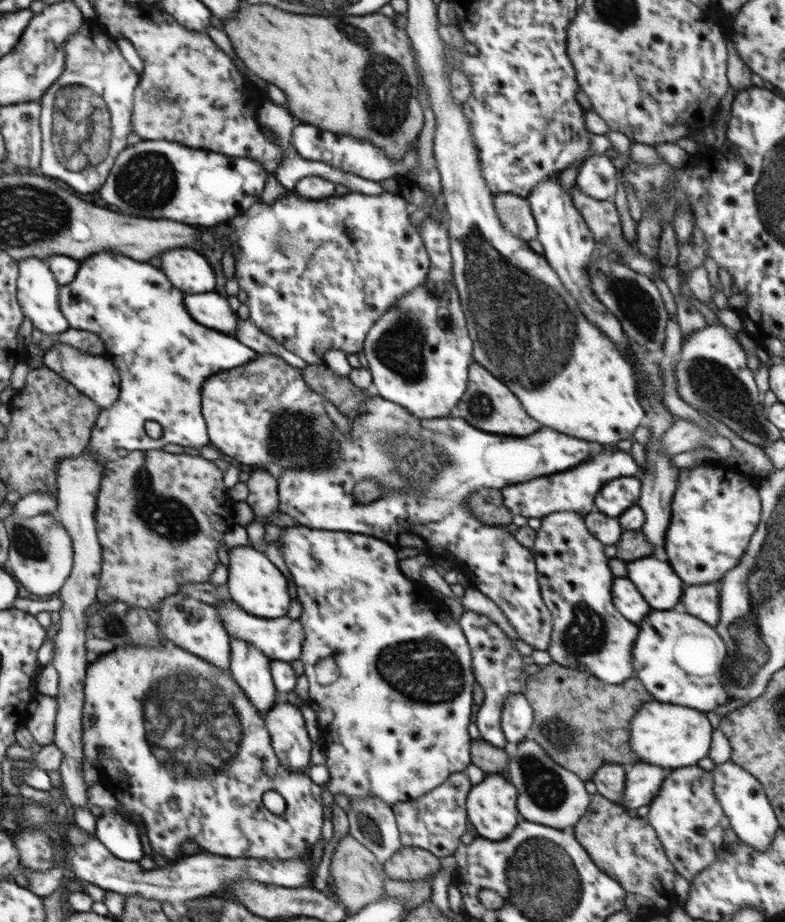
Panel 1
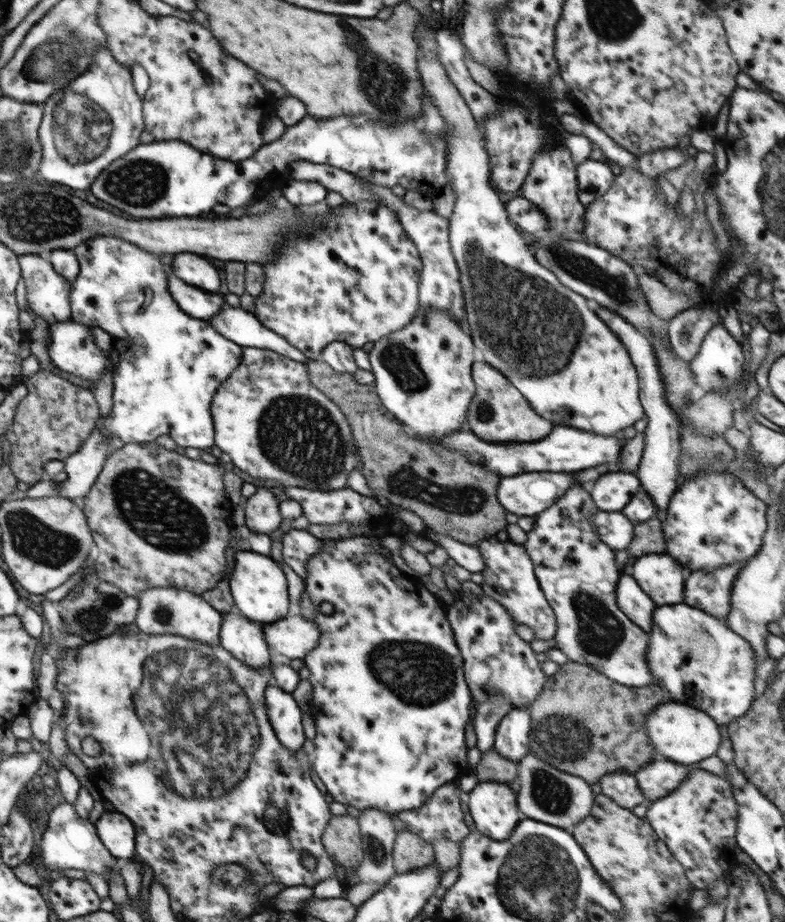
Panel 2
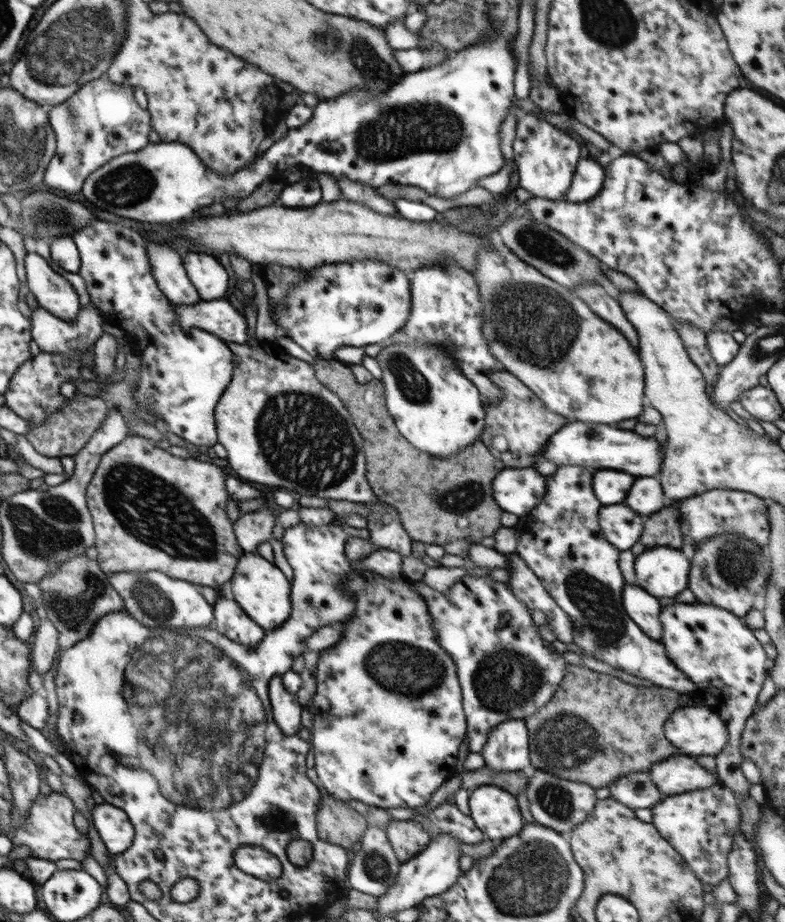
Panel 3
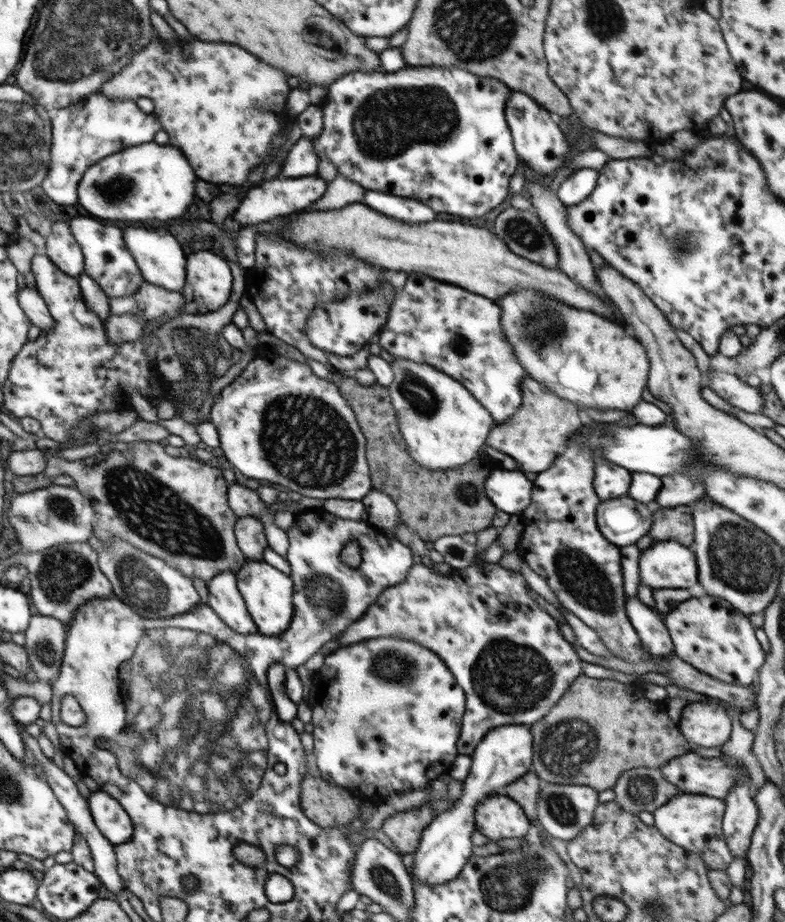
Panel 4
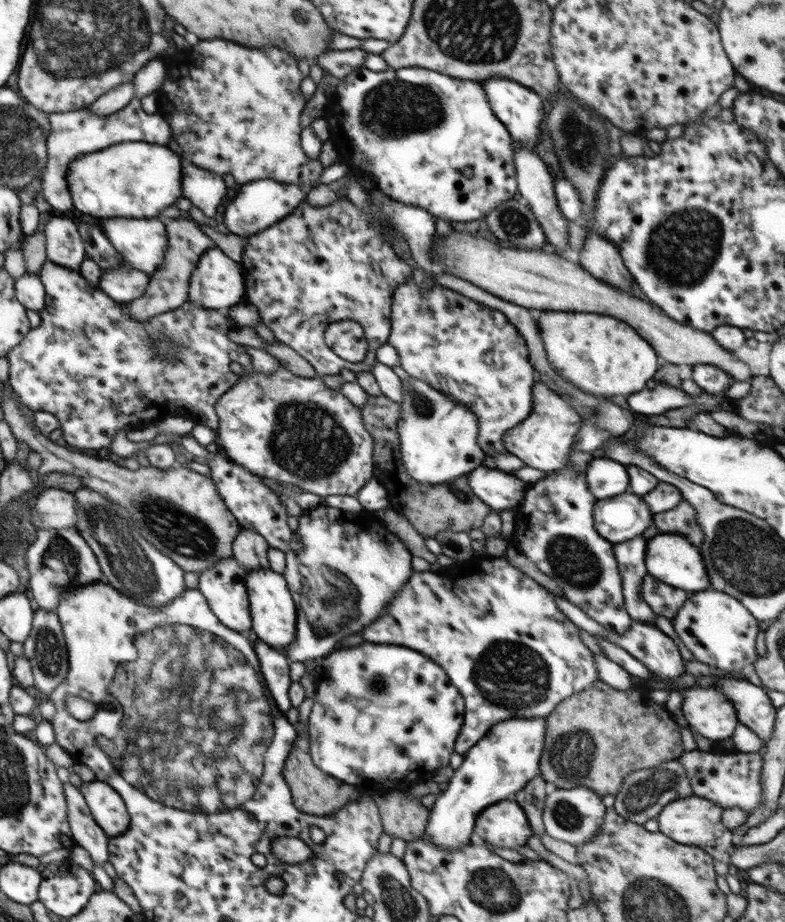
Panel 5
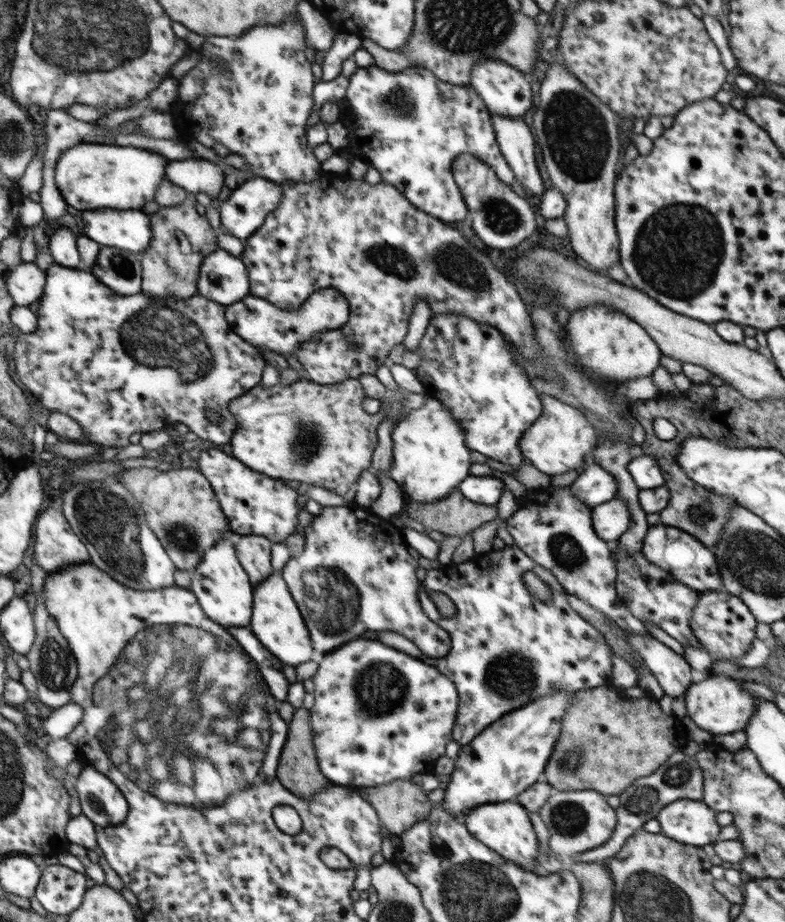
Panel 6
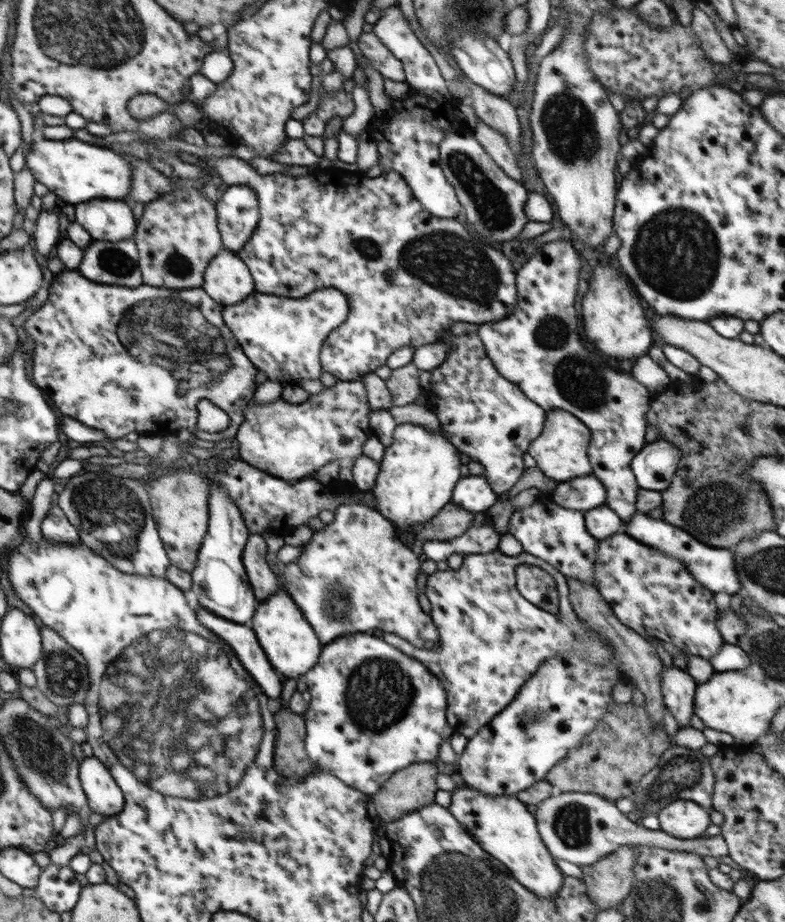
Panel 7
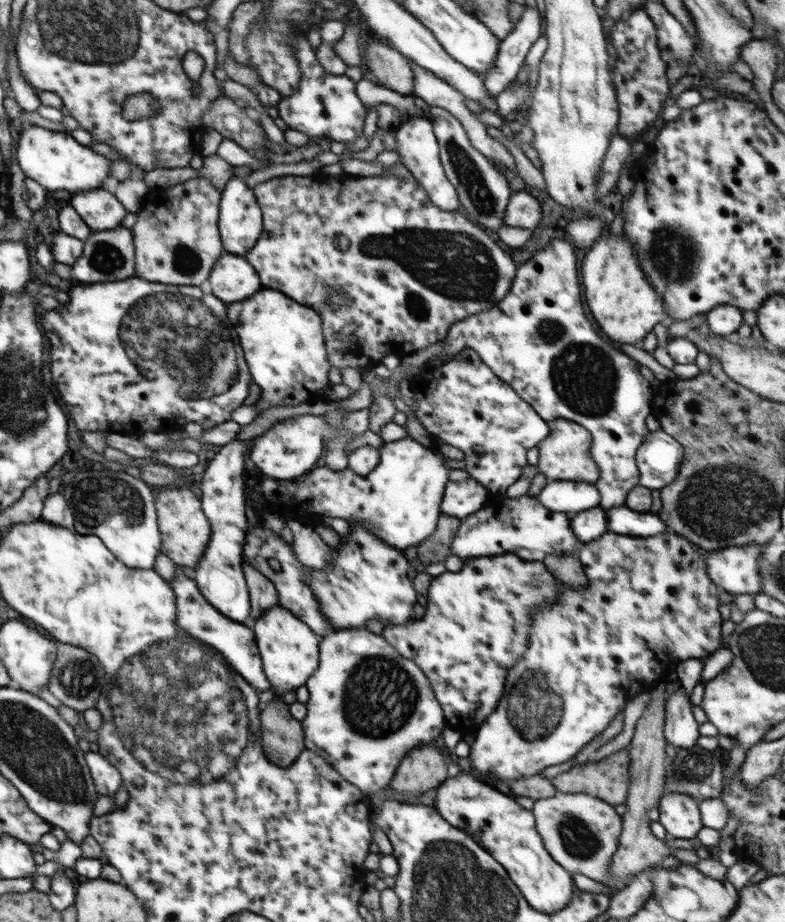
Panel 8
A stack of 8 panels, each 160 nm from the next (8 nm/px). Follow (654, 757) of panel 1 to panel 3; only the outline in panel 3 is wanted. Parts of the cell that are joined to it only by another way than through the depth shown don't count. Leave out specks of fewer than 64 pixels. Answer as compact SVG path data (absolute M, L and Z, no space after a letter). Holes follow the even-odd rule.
M690 705L680 707L680 710L672 712L663 726L664 736L677 749L676 754L692 756L717 756L728 744L729 730L720 715L710 707L704 705Z

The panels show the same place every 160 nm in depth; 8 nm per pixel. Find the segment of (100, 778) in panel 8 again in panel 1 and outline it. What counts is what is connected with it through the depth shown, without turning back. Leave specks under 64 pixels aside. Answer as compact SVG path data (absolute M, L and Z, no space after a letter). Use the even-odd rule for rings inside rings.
M105 810L97 818L95 830L98 841L114 857L136 862L145 856L137 827L115 810Z

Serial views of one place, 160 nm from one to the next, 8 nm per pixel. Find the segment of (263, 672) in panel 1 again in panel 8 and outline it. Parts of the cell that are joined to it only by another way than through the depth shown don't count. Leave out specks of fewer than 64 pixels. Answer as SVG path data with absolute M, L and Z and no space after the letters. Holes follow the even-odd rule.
M233 435L230 444L218 448L215 457L208 462L208 468L204 472L200 486L202 491L200 499L204 514L210 521L212 532L207 549L195 568L195 581L204 598L224 617L238 623L247 623L251 610L242 556L248 529L244 507L247 502L244 477L247 474L243 458L250 446L246 444L250 442L237 441Z

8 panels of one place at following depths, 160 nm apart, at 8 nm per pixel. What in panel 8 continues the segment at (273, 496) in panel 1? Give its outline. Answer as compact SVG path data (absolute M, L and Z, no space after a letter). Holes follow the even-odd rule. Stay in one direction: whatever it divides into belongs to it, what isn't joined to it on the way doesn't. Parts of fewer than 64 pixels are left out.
M243 561L243 571L249 590L251 600L250 617L247 625L251 626L266 610L272 608L272 605L279 604L279 596L272 581L257 571L252 565Z

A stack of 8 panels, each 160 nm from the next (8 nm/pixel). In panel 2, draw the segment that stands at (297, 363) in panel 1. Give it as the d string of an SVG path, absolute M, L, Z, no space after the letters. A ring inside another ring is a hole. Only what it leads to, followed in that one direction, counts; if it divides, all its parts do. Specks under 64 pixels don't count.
M226 301L219 309L221 311L211 318L210 324L220 336L242 348L272 350L295 362L307 364L308 358L300 350L291 346L282 336L268 330L256 315L242 307L232 307Z

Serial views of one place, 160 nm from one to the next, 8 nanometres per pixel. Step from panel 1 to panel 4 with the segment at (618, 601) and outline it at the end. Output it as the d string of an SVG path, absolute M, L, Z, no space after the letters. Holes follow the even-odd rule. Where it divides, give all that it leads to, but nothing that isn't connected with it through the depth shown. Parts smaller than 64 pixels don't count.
M638 598L628 600L627 609L650 659L661 659L674 653L671 636L661 615L656 614L653 608L647 607Z

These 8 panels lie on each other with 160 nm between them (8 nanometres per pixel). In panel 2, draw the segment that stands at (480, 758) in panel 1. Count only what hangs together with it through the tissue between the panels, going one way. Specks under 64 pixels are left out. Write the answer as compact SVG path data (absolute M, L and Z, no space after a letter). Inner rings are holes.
M493 748L481 754L480 763L474 768L479 782L496 781L509 784L516 780L518 765L504 758Z

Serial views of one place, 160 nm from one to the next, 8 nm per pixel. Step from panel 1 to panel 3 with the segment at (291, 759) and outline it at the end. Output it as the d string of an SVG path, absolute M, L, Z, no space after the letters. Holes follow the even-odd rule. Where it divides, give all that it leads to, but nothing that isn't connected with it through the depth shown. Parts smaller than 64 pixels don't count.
M281 675L272 677L269 682L269 699L273 720L284 734L297 734L300 730L300 714L303 706L283 685Z

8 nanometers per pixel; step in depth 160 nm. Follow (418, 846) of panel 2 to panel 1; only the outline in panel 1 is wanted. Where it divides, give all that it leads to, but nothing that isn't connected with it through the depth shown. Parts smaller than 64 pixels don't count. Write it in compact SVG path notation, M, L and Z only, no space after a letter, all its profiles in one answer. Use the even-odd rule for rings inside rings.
M401 847L383 867L387 879L406 883L434 877L441 868L440 859L417 847Z

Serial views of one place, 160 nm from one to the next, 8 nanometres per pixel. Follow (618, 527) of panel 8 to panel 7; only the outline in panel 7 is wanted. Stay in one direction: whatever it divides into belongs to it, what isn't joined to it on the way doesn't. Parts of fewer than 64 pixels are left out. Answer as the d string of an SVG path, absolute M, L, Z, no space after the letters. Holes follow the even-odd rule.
M636 514L632 517L632 522L624 522L622 532L635 538L638 542L646 546L656 548L660 552L679 560L690 571L690 574L712 592L726 592L726 594L736 594L741 588L739 575L735 574L735 561L731 551L723 547L711 547L703 542L697 541L691 534L684 532L681 528L674 526L661 519L653 519L648 514Z

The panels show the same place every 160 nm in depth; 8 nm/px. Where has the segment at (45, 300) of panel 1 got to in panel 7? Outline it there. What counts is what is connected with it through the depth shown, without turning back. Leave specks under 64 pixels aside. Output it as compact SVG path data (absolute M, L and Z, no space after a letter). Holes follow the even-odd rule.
M60 267L49 284L47 301L23 322L20 329L23 337L34 342L32 383L48 394L63 415L101 430L109 440L146 433L164 438L180 429L193 432L203 439L205 445L234 439L244 419L245 409L254 399L257 389L254 377L258 370L226 326L224 307L202 287L170 289L144 283L136 288L110 286L88 280L78 270ZM200 400L210 400L228 414L230 424L226 430L199 432Z

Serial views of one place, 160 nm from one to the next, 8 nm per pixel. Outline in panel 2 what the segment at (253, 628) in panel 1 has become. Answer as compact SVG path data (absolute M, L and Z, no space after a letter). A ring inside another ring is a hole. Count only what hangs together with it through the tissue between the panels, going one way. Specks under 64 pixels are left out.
M288 614L280 621L260 625L269 648L290 659L303 659L320 638L319 626L300 615Z

